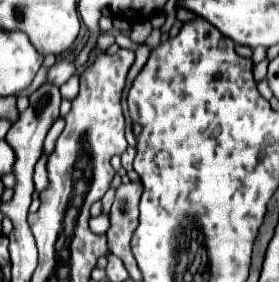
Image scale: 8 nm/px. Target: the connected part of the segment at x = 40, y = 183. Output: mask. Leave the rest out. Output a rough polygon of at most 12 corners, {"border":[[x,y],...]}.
{"border":[[42,153],[36,163],[34,175],[36,191],[46,189],[46,161],[48,155]]}

